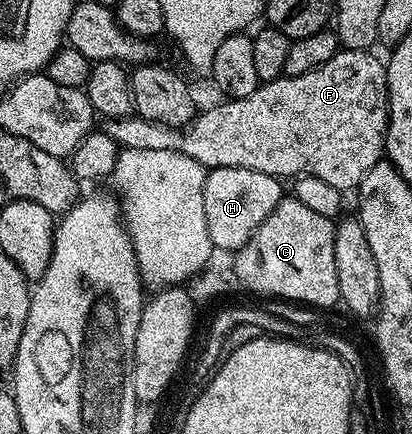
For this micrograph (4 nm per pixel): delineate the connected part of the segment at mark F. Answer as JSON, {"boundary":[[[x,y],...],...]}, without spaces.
{"boundary":[[[340,49],[339,53],[321,68],[313,68],[313,72],[305,72],[305,76],[293,76],[274,78],[271,82],[262,83],[254,92],[253,96],[244,98],[232,98],[223,100],[220,106],[211,106],[208,110],[200,109],[193,121],[188,126],[182,128],[177,126],[166,126],[150,122],[138,116],[130,118],[113,118],[106,123],[105,129],[109,136],[125,150],[129,148],[161,148],[162,150],[176,150],[185,156],[193,156],[197,164],[206,166],[208,170],[215,170],[218,166],[228,166],[229,168],[249,168],[257,172],[265,172],[269,176],[283,180],[294,180],[301,174],[312,174],[317,176],[317,180],[325,180],[325,184],[333,184],[333,188],[344,192],[354,191],[358,187],[359,181],[373,168],[385,154],[385,143],[387,141],[387,68],[384,59],[374,58],[371,50],[345,50]]]}

